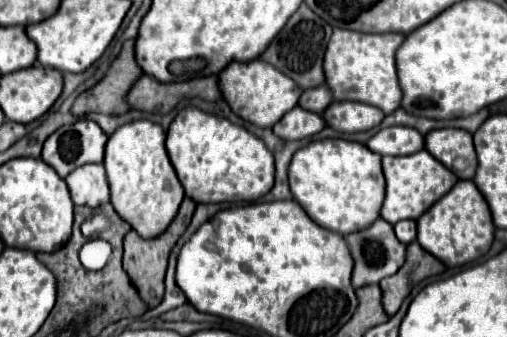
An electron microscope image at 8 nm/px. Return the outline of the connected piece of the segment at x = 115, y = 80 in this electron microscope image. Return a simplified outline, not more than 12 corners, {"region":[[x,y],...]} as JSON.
{"region":[[136,40],[94,88],[80,94],[76,116],[122,114],[126,96],[144,74],[136,62]]}

